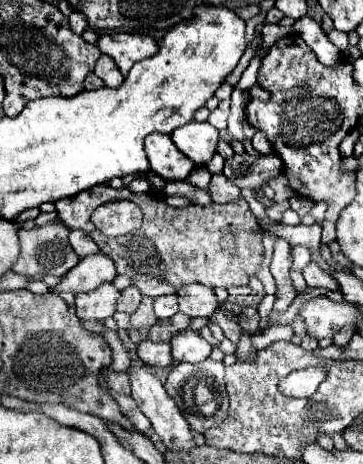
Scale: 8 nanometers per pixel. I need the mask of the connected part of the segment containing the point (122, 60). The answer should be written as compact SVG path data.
M116 32L100 36L98 48L102 50L102 54L108 54L116 62L120 72L126 76L134 62L148 58L158 50L158 42L144 34Z

